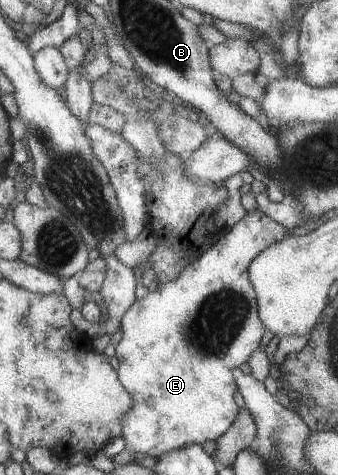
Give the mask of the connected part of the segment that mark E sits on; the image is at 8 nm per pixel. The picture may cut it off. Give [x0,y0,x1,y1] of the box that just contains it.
[115,209,292,459]

